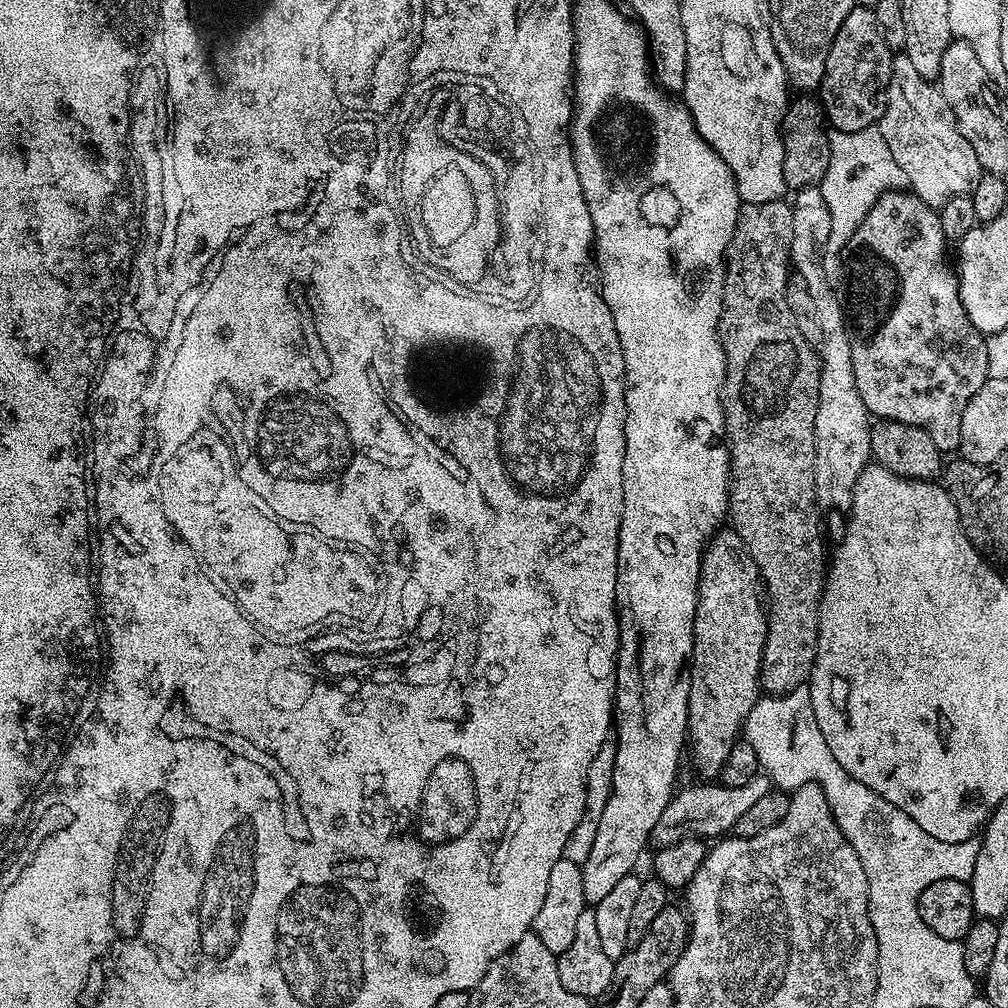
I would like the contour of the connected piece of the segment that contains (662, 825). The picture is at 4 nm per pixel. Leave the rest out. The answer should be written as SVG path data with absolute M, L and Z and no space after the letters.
M758 774L746 782L746 786L726 788L719 782L696 782L693 788L681 787L673 795L668 805L660 810L658 822L652 825L650 844L653 849L659 850L666 846L674 846L683 836L699 836L720 838L732 832L734 822L738 822L741 814L749 808L762 794L770 790L770 781L764 774Z

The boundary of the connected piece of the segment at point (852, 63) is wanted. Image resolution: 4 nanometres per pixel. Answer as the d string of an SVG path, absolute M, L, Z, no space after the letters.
M854 6L842 22L838 34L835 35L834 45L830 48L826 60L826 74L818 89L818 98L825 110L829 125L837 132L857 133L858 130L875 127L885 114L888 101L890 74L892 73L892 58L894 52L886 45L882 28L878 25L877 16L873 9Z

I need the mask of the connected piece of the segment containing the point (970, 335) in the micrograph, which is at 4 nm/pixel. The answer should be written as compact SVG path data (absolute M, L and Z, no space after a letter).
M908 190L883 192L844 247L842 268L846 280L848 276L848 293L843 293L842 307L850 338L850 359L854 361L854 382L868 413L882 420L918 426L934 438L940 453L952 454L960 446L966 402L982 390L990 377L988 341L962 306L960 282L953 265L951 268L944 261L944 247L937 209Z

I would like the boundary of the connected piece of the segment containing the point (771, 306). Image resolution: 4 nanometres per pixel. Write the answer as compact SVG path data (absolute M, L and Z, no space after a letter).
M787 199L774 202L758 202L757 204L741 203L736 229L732 241L728 243L726 267L724 270L724 297L720 311L720 327L718 335L722 342L722 350L726 360L726 374L720 391L720 401L724 411L724 434L728 446L728 510L731 527L739 536L744 537L746 546L760 568L763 587L766 589L766 604L768 617L768 637L764 647L764 657L760 667L760 687L767 695L781 696L801 687L811 677L816 647L818 646L818 622L820 621L820 599L824 593L824 577L826 575L826 548L820 537L821 509L816 503L816 487L814 486L814 418L818 414L818 386L820 385L820 358L817 349L802 334L798 334L798 326L794 326L794 318L790 310L784 307L782 294L788 285L790 275L790 238L792 237L792 206Z

